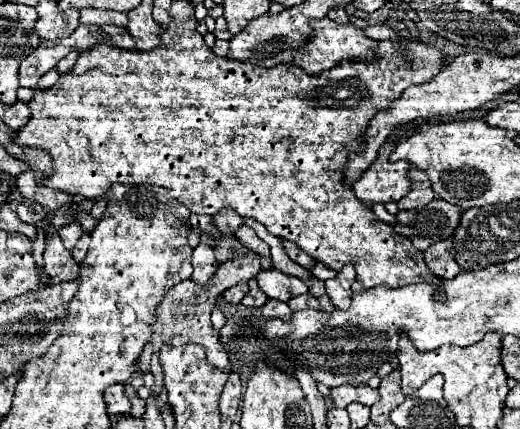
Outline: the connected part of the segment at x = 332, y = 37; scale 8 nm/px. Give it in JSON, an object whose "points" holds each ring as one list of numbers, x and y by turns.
{"points":[[320,18,312,22,312,36,308,38,308,42,304,46,300,46,300,52,294,56,294,64,300,66,302,70,306,70,308,74,320,74,324,70,334,68,340,60,344,58,372,58,374,48,378,46,376,40,370,40,368,36,364,36,364,30,354,26,354,24,336,24,330,18]]}

